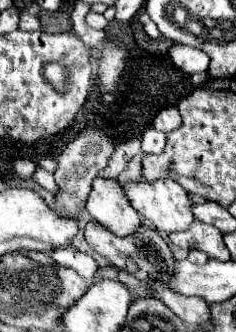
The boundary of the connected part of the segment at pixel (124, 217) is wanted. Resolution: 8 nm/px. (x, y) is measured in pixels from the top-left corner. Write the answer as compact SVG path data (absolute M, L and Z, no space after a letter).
M97 177L93 181L93 191L87 201L87 211L99 223L107 225L113 233L121 237L133 233L141 225L137 211L129 205L117 179Z

